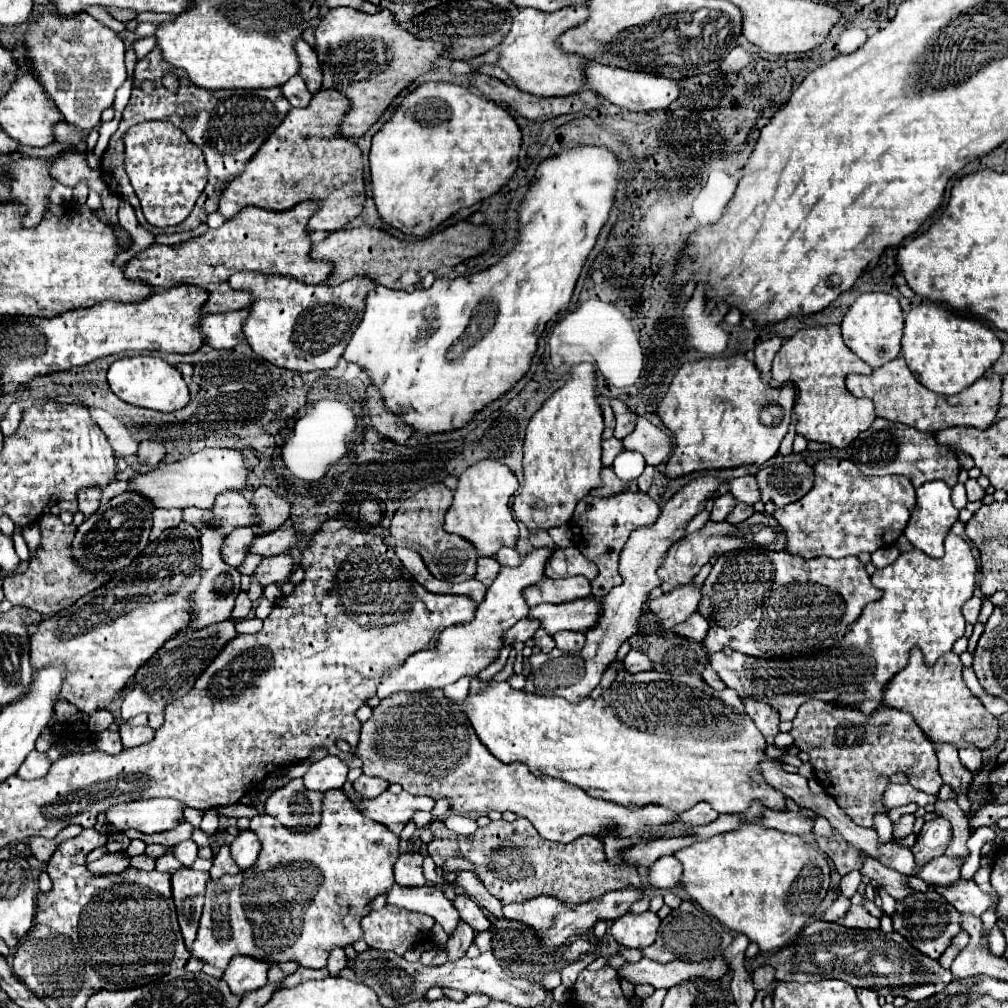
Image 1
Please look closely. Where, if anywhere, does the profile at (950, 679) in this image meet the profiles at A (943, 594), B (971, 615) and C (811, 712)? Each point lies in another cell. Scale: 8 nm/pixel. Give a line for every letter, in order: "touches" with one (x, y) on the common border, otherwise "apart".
A: touches (907, 664)
B: apart
C: touches (920, 728)

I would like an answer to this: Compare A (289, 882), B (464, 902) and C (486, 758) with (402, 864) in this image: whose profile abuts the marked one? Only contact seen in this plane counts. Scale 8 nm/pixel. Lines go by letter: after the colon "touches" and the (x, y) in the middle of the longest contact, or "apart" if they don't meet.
A: touches (393, 867)
B: apart
C: apart

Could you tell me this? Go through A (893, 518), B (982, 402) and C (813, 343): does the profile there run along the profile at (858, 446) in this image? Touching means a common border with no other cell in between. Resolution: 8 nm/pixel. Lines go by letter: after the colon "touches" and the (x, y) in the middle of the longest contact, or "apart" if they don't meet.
A: touches (881, 475)
B: touches (906, 424)
C: touches (862, 432)

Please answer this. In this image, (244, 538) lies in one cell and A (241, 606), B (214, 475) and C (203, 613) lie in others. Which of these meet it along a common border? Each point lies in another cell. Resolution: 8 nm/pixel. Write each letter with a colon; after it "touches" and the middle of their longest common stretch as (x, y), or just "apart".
A: apart
B: apart
C: touches (223, 558)

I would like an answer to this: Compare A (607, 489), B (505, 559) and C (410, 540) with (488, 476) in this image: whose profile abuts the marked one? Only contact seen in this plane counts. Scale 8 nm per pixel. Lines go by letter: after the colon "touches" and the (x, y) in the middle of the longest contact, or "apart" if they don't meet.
A: apart
B: touches (501, 548)
C: touches (458, 534)

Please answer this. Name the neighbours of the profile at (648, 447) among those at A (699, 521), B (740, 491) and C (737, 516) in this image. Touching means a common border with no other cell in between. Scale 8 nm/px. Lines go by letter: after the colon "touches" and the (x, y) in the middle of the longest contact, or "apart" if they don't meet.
A: apart
B: apart
C: apart

